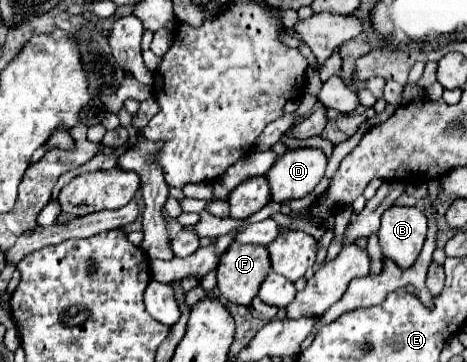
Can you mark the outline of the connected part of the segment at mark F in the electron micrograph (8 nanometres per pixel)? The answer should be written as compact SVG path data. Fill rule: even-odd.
M230 244L218 264L218 290L234 304L248 306L270 272L270 256L258 244Z

